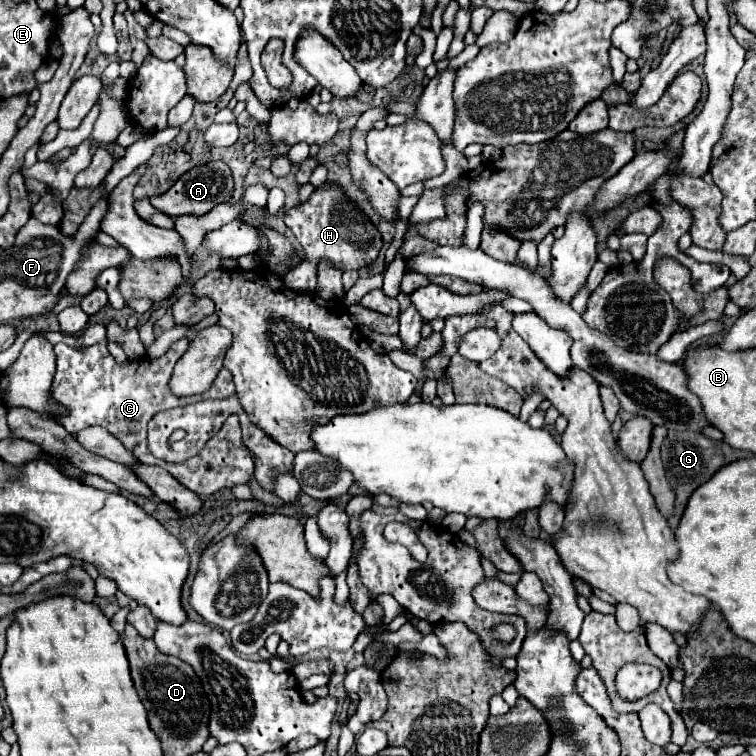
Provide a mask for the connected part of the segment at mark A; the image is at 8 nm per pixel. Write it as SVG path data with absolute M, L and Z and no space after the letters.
M208 162L202 166L196 166L194 170L188 170L186 174L182 174L174 186L170 186L170 190L166 190L164 194L152 196L150 202L162 210L164 214L176 218L176 216L184 216L184 214L192 214L192 216L204 216L208 214L214 206L222 204L230 192L234 188L232 182L232 172L224 162Z

